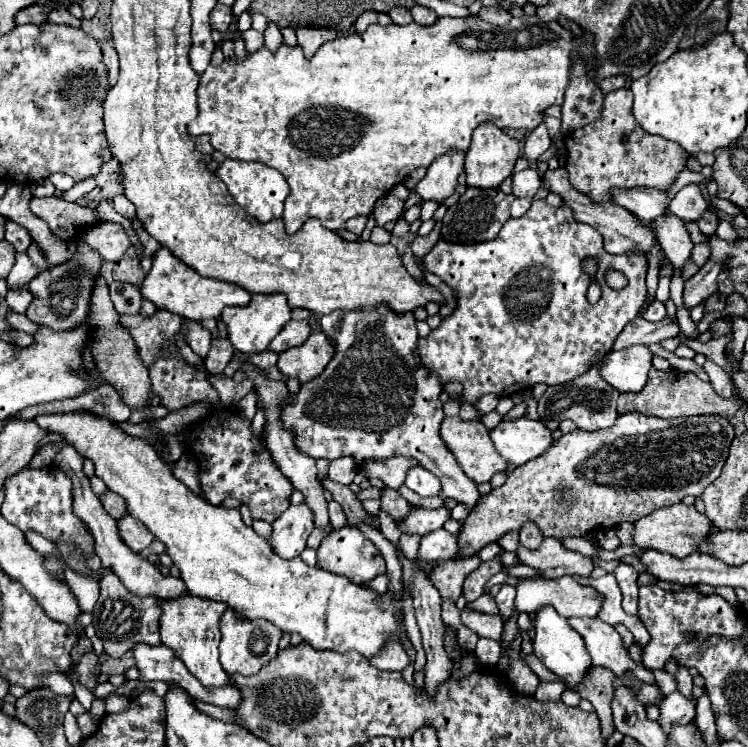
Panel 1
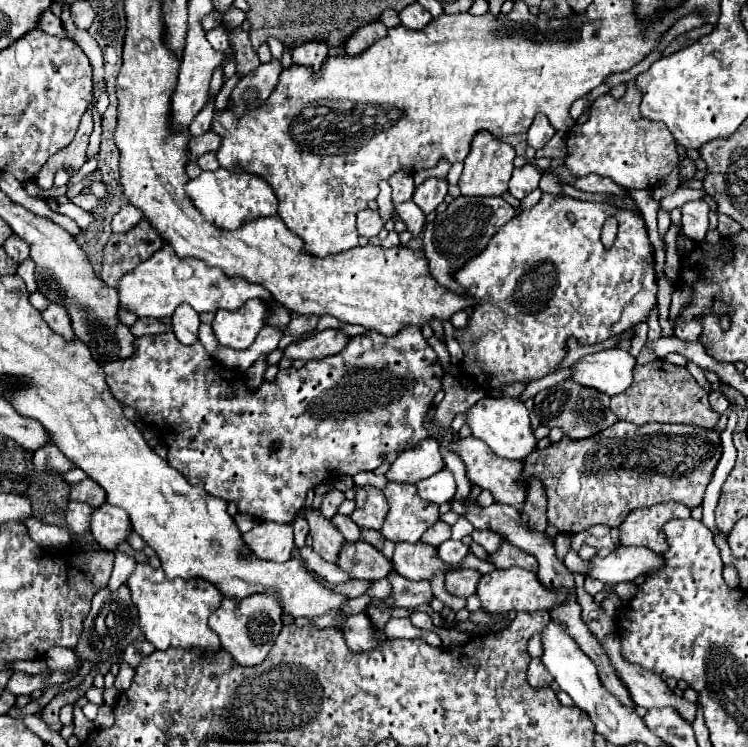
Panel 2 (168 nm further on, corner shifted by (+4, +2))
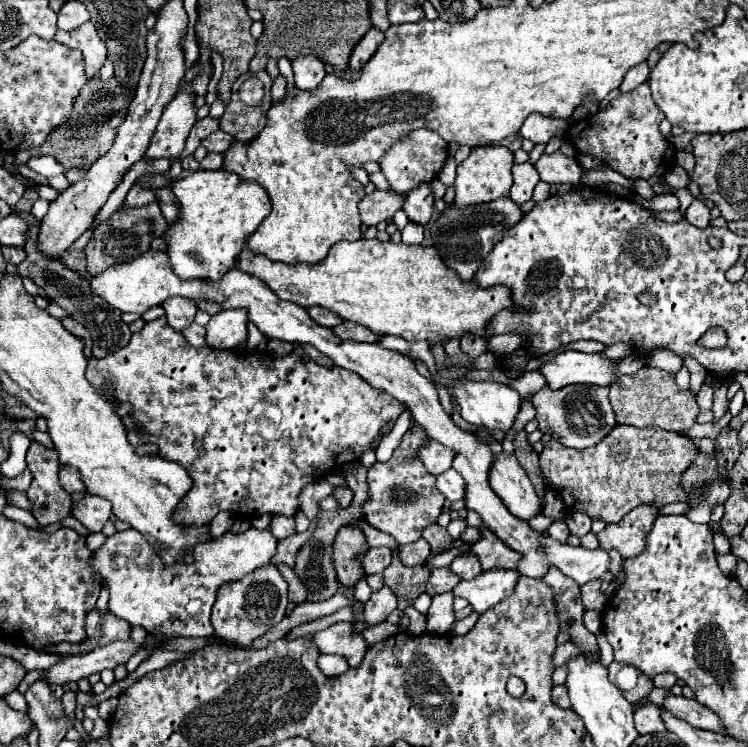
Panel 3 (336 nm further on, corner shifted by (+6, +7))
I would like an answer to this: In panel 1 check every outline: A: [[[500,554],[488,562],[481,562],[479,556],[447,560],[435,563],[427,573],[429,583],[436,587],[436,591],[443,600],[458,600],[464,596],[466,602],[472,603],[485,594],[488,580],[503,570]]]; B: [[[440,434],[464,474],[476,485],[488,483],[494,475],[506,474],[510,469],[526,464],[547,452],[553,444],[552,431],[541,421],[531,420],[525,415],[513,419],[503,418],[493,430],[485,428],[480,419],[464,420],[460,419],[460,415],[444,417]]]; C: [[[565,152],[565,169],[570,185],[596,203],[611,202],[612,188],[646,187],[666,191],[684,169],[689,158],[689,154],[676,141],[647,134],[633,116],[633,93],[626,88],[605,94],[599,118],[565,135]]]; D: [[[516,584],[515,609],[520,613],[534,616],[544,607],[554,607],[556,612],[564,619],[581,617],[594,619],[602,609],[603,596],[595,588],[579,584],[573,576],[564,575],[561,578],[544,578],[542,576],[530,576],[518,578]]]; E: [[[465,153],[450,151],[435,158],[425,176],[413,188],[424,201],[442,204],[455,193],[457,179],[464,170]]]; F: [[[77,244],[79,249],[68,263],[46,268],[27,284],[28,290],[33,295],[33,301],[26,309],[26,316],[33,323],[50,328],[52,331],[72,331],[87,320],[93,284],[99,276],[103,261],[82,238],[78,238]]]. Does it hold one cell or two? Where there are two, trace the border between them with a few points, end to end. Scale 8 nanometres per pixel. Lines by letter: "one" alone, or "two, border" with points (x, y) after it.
A: two, border (481, 562), (463, 580), (462, 593)
B: two, border (489, 430), (488, 435), (491, 442), (497, 452), (509, 464), (510, 468)
C: one
D: one
E: one
F: one

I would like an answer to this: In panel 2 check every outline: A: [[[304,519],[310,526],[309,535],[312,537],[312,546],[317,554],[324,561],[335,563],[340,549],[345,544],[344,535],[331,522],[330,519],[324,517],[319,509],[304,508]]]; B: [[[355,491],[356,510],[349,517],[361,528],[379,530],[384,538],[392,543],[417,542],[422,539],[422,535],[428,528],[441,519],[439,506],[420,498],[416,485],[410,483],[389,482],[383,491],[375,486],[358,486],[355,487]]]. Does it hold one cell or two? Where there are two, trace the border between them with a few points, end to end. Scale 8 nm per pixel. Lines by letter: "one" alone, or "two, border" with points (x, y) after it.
A: one
B: two, border (383, 491), (388, 511), (379, 531)

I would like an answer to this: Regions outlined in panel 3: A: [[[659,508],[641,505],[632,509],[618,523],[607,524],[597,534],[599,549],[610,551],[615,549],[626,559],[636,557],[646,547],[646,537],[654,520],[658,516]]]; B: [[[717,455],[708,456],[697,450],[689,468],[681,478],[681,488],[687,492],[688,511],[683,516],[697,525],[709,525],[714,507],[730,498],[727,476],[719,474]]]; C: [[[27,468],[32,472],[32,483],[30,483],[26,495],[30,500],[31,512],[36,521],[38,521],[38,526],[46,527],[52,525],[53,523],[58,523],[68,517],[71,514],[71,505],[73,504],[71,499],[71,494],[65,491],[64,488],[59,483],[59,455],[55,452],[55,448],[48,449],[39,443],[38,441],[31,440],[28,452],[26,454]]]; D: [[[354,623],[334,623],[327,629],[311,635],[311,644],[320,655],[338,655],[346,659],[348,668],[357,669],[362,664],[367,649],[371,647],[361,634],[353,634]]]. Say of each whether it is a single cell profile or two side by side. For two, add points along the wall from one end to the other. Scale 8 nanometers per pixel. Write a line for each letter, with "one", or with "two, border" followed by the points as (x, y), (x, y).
A: one
B: one
C: one
D: one

